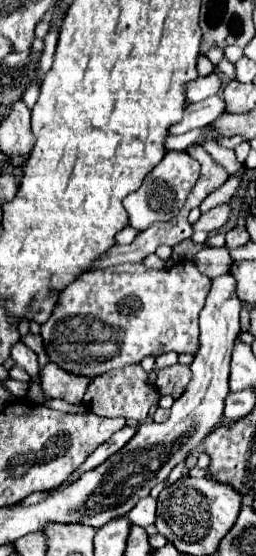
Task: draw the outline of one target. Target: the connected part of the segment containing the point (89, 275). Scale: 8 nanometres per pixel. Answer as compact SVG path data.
M192 261L178 263L168 271L146 269L144 265L124 263L108 269L86 271L58 295L58 303L50 319L42 325L44 351L52 363L72 375L98 377L110 369L140 363L144 357L158 357L168 351L176 353L196 353L200 349L200 329L198 313L202 311L204 299L210 291L210 279L202 275Z

